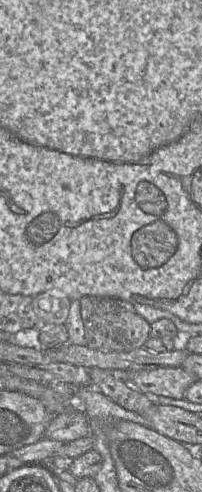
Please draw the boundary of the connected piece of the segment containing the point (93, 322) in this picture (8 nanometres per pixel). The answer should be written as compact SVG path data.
M86 295L80 299L81 317L87 346L102 351L131 351L144 347L151 337L151 325L141 317L134 305L113 297Z

